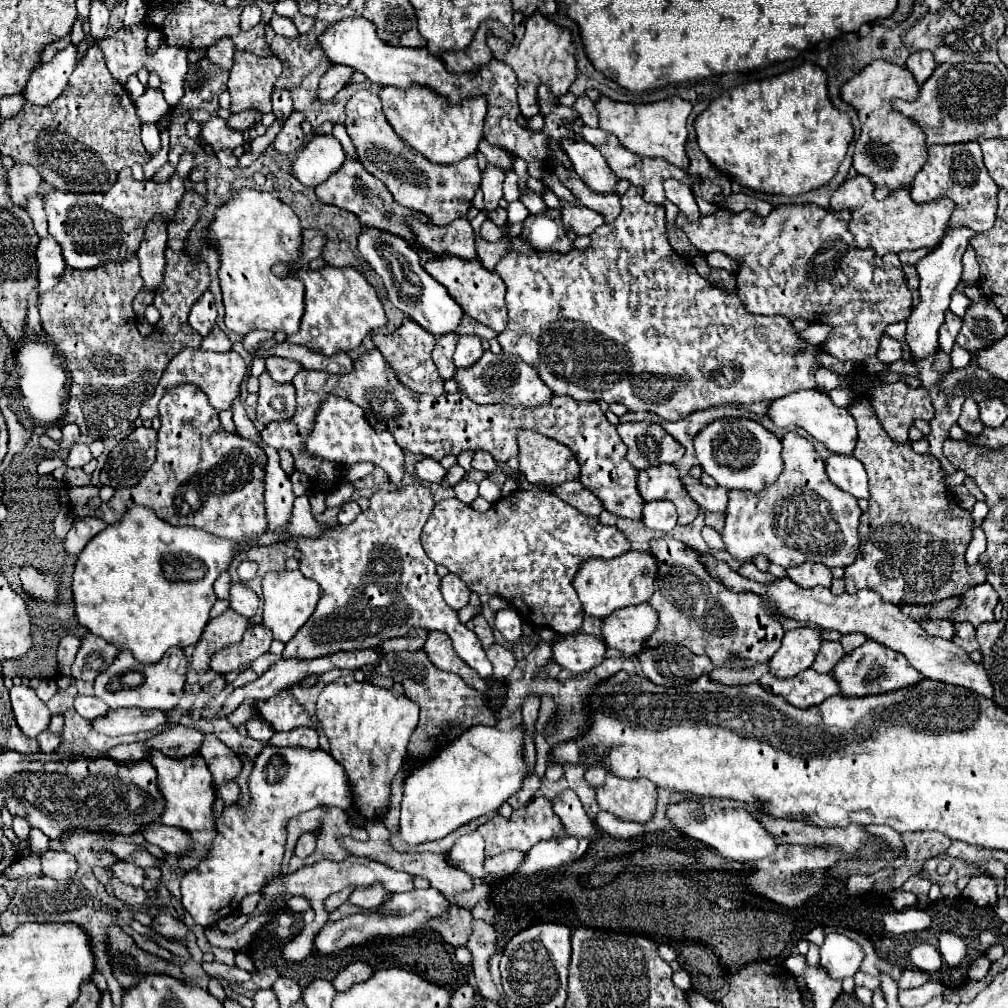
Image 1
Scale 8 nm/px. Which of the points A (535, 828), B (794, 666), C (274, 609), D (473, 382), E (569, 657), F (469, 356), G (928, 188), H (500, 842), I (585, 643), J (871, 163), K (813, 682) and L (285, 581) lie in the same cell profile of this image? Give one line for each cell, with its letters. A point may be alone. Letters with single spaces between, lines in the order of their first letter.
A H
B
C L
D
E I
F
G
J
K

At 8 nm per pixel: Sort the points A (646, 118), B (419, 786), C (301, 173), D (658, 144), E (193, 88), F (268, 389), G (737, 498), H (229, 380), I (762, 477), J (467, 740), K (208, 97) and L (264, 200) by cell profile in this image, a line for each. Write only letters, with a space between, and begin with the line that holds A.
A D
B J
C
E K
F
G
H
I
L

